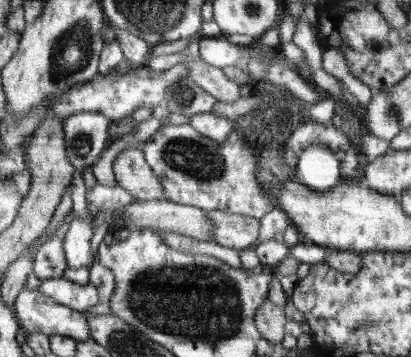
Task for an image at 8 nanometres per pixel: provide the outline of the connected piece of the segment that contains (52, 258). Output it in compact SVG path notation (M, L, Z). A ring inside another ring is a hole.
M72 209L66 216L64 225L56 234L51 238L48 238L35 253L33 271L38 279L45 280L50 278L62 278L64 275L64 270L68 267L65 253L62 249L62 242L69 223L74 217L75 212Z

